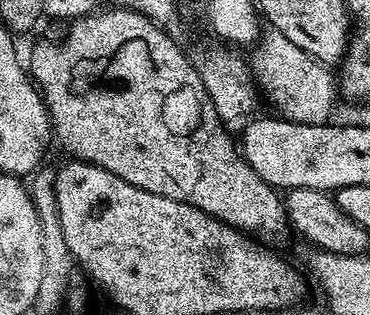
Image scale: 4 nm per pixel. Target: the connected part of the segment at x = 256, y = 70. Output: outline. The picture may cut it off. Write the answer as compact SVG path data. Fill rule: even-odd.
M267 31L257 41L253 49L254 57L248 63L253 73L253 82L260 89L261 95L274 103L279 117L297 124L331 123L334 103L340 97L340 88L329 67L309 56L304 50L290 42L278 31ZM266 36L266 37L265 37ZM258 48L258 49L257 49Z

